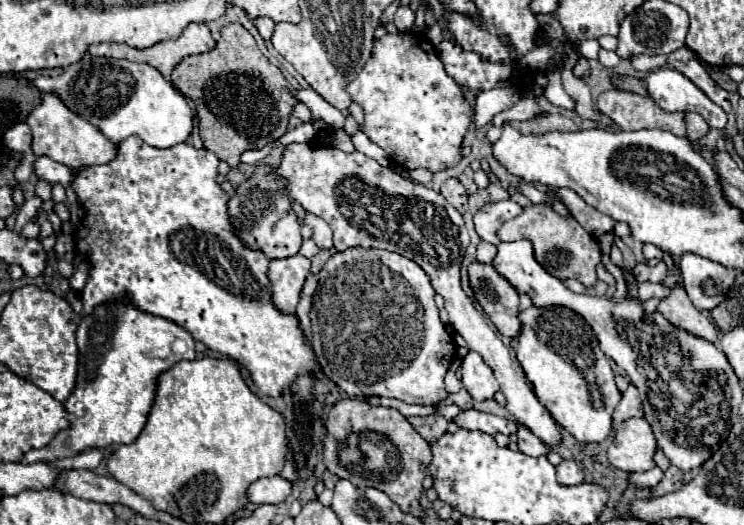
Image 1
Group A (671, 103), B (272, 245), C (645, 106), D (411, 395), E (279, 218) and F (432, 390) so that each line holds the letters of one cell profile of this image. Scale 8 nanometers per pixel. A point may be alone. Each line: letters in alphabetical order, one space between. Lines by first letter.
A
B E
C
D F

